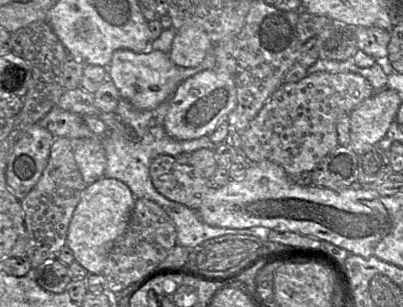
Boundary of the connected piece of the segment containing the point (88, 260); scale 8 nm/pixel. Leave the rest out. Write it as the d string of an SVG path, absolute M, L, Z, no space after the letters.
M102 177L88 185L83 191L69 223L67 245L73 251L75 261L84 267L89 274L100 275L106 265L106 259L114 243L125 233L130 215L135 205L135 196L129 187L118 179Z

